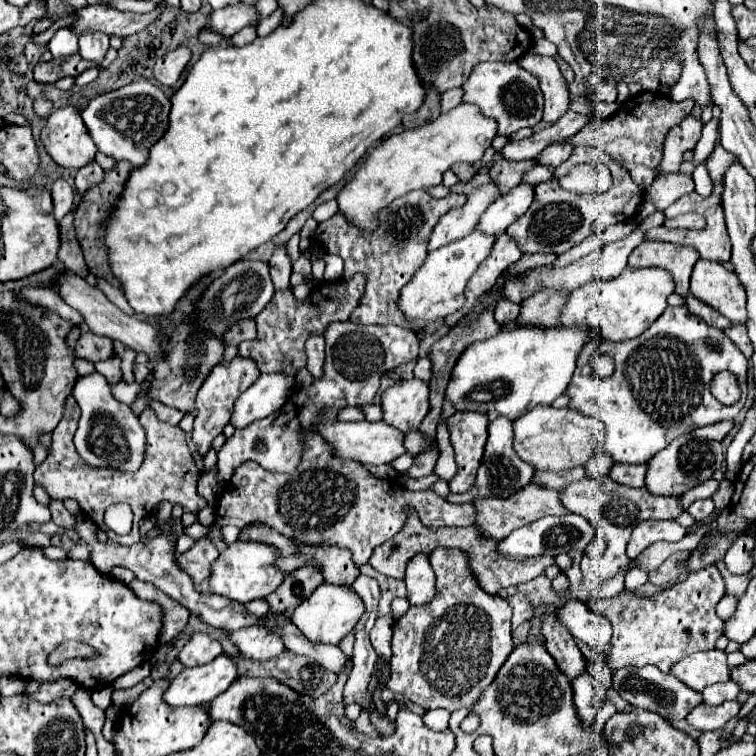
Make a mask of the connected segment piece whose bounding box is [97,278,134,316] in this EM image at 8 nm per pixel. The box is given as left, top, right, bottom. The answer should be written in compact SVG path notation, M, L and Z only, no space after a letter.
M97 278L97 288L102 290L106 297L124 313L130 316L134 314L134 310L128 304L124 294L118 288L113 287L103 278Z

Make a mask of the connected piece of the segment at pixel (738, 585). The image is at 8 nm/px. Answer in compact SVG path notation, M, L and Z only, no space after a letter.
M722 558L716 562L716 566L720 568L720 572L725 580L726 594L734 595L737 598L740 598L746 591L750 582L750 577L747 575L749 572L741 575L734 575L730 573L728 568L726 568L726 564L724 564L724 560L722 560Z

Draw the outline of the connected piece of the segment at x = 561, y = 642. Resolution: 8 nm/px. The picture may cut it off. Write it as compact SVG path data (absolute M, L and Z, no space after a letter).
M544 616L542 632L546 636L546 650L556 660L560 672L564 672L568 680L580 676L586 670L586 660L582 652L576 648L576 642L568 628L564 628L556 616Z

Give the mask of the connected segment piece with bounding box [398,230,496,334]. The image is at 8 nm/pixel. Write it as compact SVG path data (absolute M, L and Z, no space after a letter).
M474 230L462 240L446 244L444 248L438 248L436 252L426 256L424 264L418 268L418 272L412 276L412 280L402 288L398 296L398 310L406 316L408 328L414 334L422 332L430 322L438 318L446 318L464 306L464 300L466 300L464 288L472 272L478 268L478 264L488 258L494 242L496 242L494 236L486 236Z

